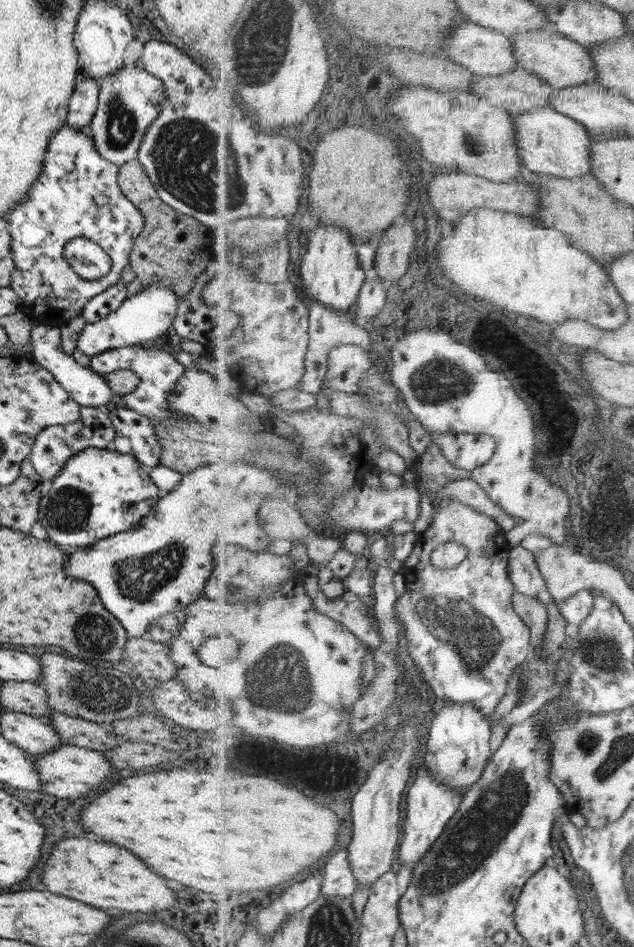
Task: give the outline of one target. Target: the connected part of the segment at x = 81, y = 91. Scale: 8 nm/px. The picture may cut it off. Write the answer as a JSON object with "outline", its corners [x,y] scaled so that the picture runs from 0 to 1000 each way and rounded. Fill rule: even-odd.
{"outline":[[[131,82],[114,95],[103,131],[115,137],[137,135],[155,107],[155,87]]]}

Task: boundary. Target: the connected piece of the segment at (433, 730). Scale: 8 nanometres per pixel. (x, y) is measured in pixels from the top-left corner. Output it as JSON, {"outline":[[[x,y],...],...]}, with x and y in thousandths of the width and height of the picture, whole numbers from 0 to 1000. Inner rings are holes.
{"outline":[[[702,742],[685,756],[672,774],[672,795],[661,806],[670,808],[697,828],[724,835],[730,843],[738,832],[760,820],[776,794],[778,767],[768,755],[746,742]]]}

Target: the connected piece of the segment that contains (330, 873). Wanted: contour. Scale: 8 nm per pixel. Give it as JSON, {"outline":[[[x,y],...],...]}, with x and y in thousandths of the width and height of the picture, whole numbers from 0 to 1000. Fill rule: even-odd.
{"outline":[[[547,893],[535,897],[511,913],[508,945],[552,948],[563,937],[565,929],[552,911]]]}

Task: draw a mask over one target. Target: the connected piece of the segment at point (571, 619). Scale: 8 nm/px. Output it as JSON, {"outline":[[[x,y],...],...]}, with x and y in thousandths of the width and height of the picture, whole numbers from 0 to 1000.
{"outline":[[[920,622],[913,623],[907,629],[879,637],[882,644],[894,654],[894,671],[902,678],[910,678],[916,660],[921,659],[924,653],[934,647],[940,628],[943,628],[940,624],[932,625],[932,622]]]}

